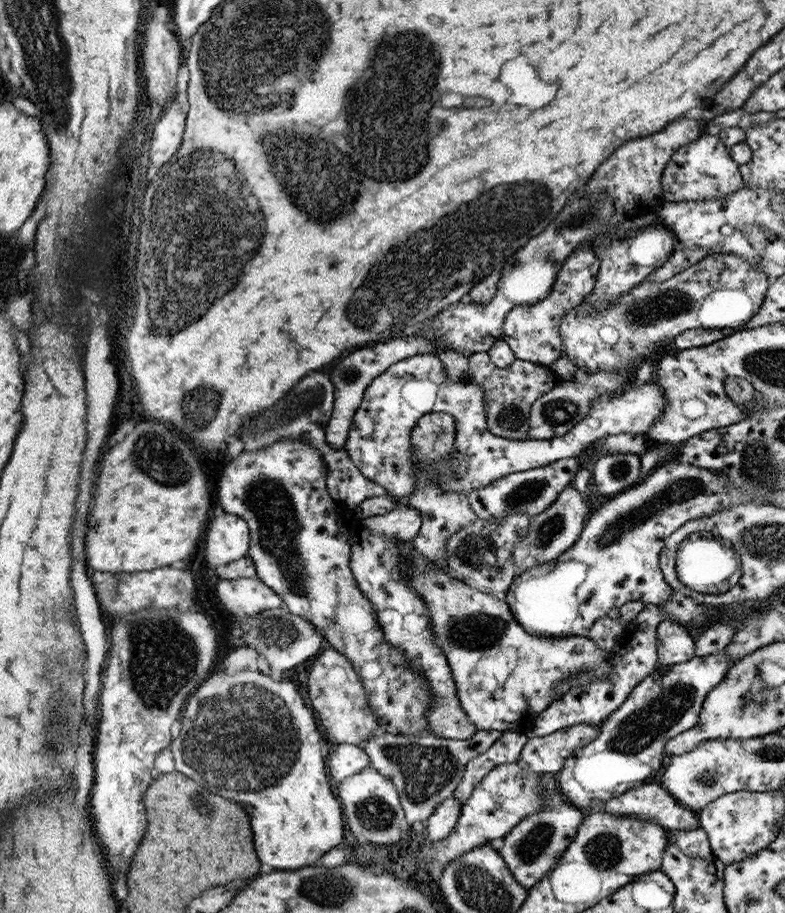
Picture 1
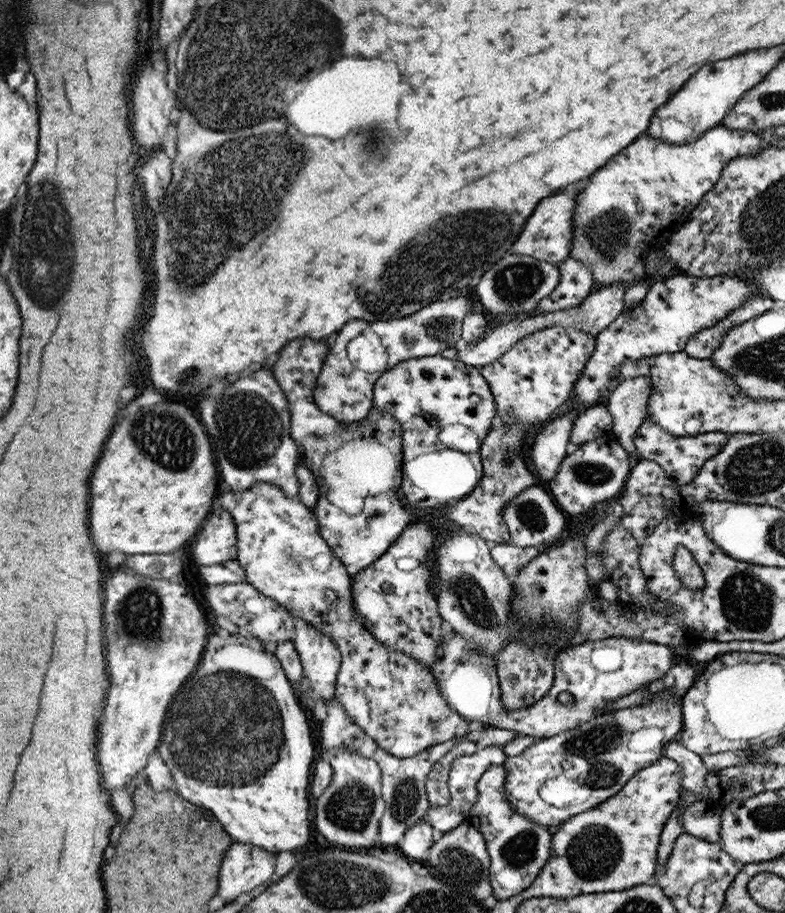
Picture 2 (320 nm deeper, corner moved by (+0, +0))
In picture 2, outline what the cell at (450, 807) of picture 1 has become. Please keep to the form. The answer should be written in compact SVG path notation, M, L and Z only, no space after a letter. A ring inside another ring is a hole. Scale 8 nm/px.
M424 816L404 832L399 847L410 858L427 858L427 853L437 836L429 820Z

